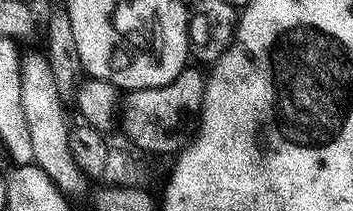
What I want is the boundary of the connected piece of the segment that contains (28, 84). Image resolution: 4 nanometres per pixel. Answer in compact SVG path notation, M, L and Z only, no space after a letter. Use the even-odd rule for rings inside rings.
M42 57L22 59L21 100L25 112L25 122L29 128L29 144L34 165L45 172L59 190L61 195L83 194L89 185L86 174L77 168L77 160L73 160L69 140L71 139L67 112L63 108L65 99L57 92L57 80L53 80L51 65Z

